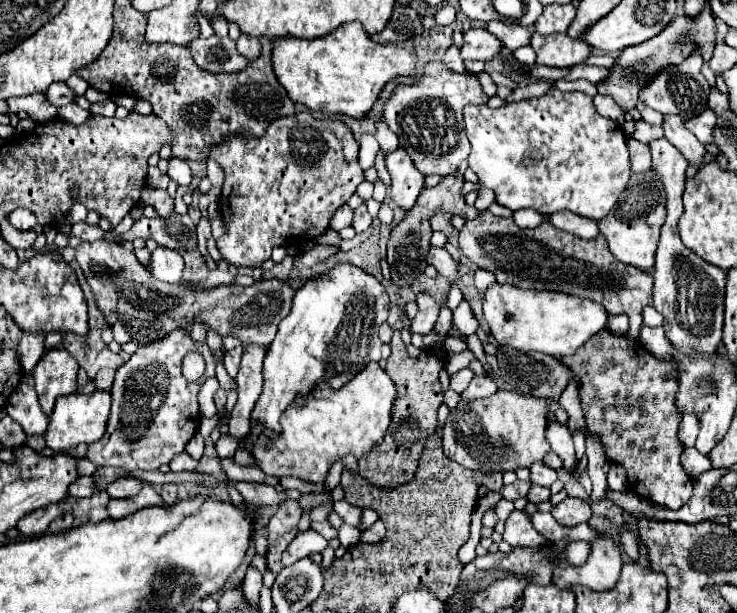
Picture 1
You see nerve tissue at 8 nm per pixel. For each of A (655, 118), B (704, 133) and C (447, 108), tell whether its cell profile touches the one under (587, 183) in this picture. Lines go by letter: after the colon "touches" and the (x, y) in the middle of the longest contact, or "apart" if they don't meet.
A: apart
B: apart
C: touches (465, 125)

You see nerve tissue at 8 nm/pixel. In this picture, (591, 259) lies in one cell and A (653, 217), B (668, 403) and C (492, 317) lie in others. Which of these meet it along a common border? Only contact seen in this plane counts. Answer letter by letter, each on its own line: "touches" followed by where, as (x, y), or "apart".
A: touches (617, 258)
B: touches (631, 338)
C: touches (556, 291)

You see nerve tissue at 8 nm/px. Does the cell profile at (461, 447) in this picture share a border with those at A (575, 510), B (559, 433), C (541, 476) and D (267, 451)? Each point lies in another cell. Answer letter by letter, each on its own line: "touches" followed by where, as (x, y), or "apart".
A: apart
B: touches (545, 436)
C: touches (535, 462)
D: apart

